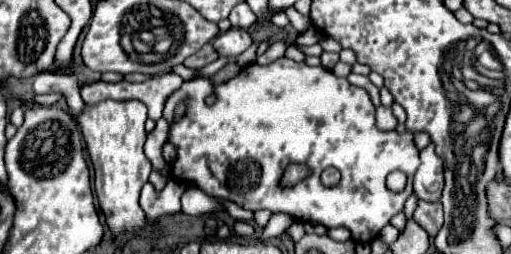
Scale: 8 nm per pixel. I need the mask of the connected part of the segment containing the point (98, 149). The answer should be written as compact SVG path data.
M111 98L97 104L85 104L81 114L77 116L95 168L95 192L99 206L107 216L107 224L115 236L135 232L145 226L145 212L139 206L139 192L151 174L151 162L143 154L145 120L147 108L139 100Z

